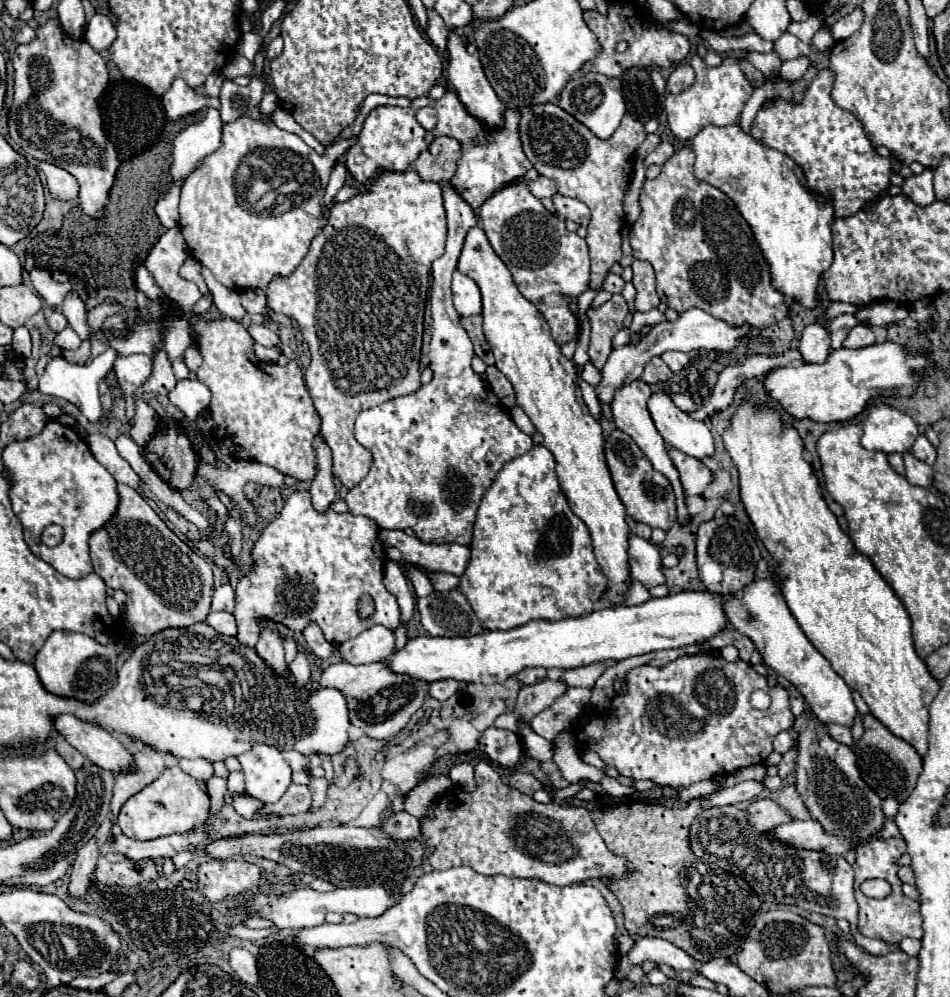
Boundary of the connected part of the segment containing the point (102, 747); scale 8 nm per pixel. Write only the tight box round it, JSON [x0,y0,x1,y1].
[54,714,134,774]

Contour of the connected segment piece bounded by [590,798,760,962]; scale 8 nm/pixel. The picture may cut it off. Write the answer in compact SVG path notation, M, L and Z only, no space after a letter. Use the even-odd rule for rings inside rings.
M702 798L690 800L684 808L664 808L658 804L646 802L628 802L610 808L596 808L590 812L598 834L604 838L608 850L626 860L628 876L612 878L608 888L618 898L624 908L624 928L630 936L656 936L672 942L682 948L688 956L698 962L710 962L712 958L732 958L748 936L748 926L752 916L760 908L760 898L750 888L750 884L734 876L732 872L724 872L716 864L704 864L690 850L690 826L698 814L702 814L704 802Z

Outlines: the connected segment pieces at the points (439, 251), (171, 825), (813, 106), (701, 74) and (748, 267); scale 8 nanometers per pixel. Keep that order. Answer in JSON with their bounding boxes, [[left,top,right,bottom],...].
[[266,170,446,488],[116,766,210,840],[750,68,894,218],[664,52,754,140],[630,146,788,330]]

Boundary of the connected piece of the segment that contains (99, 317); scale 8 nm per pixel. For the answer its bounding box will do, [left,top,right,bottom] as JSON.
[88,304,120,330]

